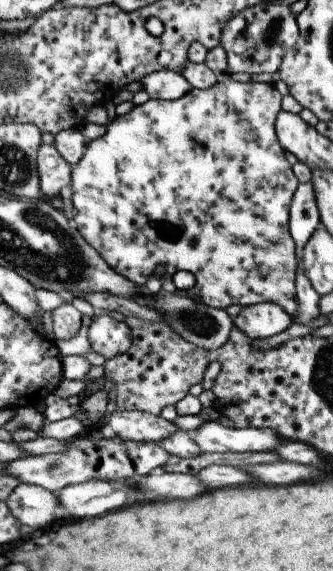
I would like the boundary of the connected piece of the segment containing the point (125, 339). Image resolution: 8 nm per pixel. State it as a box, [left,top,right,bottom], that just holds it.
[87,316,132,359]

